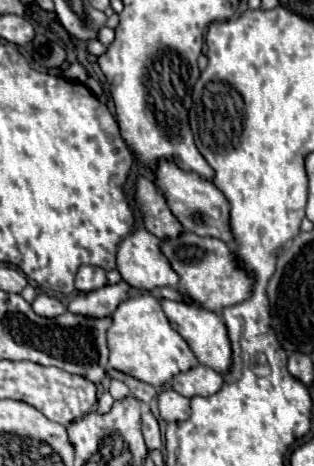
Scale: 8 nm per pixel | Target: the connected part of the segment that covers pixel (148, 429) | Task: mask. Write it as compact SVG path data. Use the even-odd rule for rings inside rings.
M150 410L142 412L142 434L144 434L144 440L146 440L148 448L162 448L158 420L154 418L154 414Z

